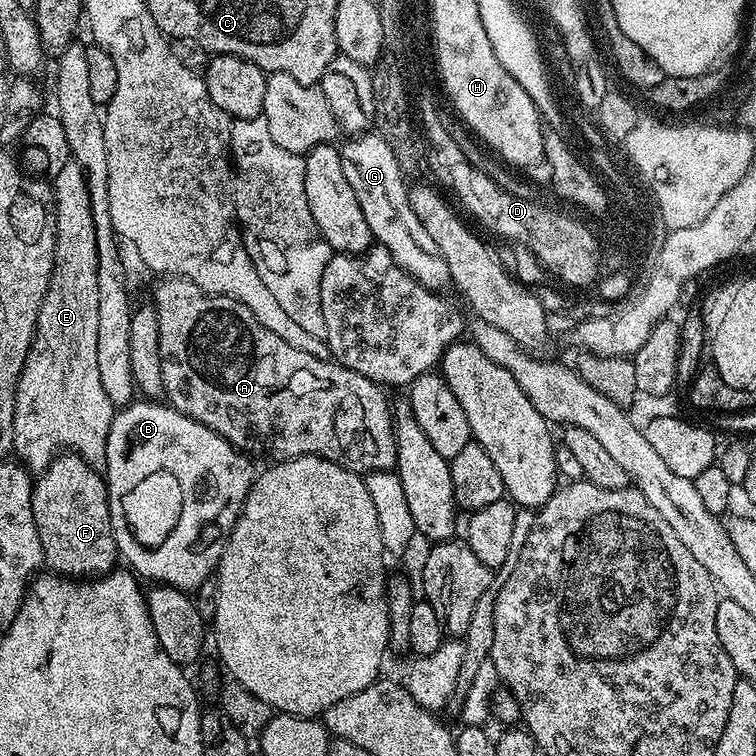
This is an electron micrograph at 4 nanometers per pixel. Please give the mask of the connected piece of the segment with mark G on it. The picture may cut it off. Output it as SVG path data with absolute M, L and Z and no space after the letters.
M369 130L345 141L345 144L339 145L342 174L346 174L346 182L350 182L354 198L358 198L358 206L362 206L362 215L366 217L366 226L370 226L373 241L379 247L390 250L397 266L403 272L409 272L422 286L433 290L449 287L452 284L450 270L434 238L426 234L418 214L414 214L410 206L409 185L398 166L398 158L394 158L394 150L390 150L388 143L376 130Z

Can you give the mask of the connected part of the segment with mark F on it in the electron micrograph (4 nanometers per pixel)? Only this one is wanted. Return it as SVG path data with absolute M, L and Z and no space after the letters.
M60 454L35 477L32 486L34 526L42 542L44 564L58 574L103 574L118 562L110 526L108 485L95 467L75 454Z

